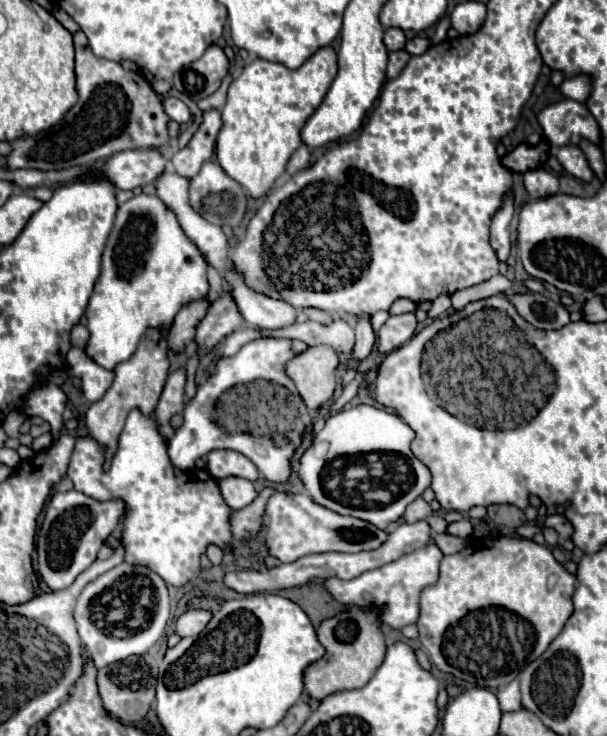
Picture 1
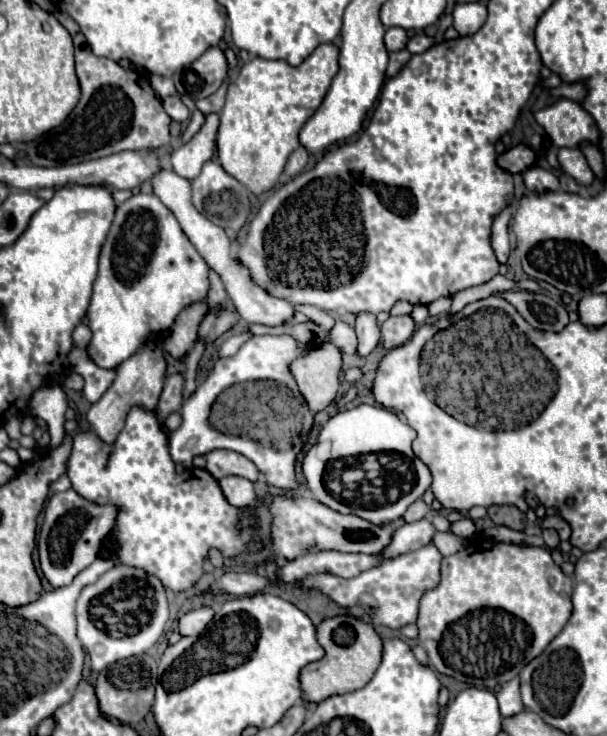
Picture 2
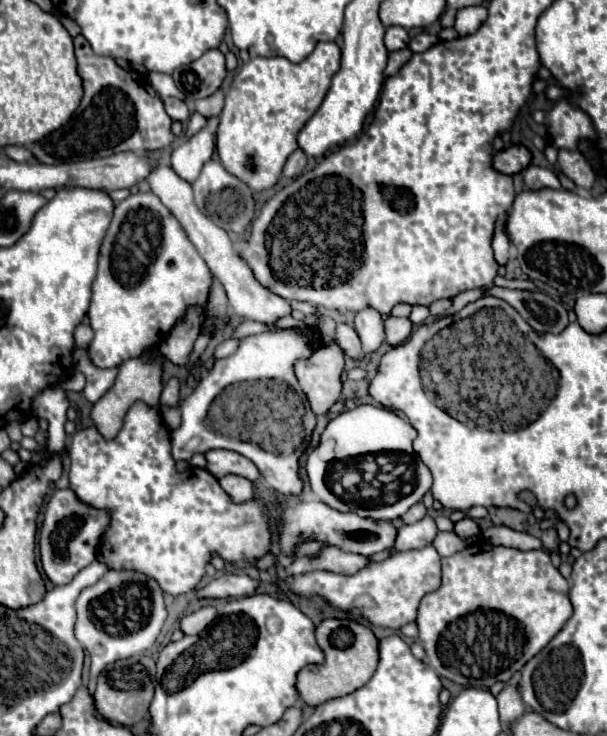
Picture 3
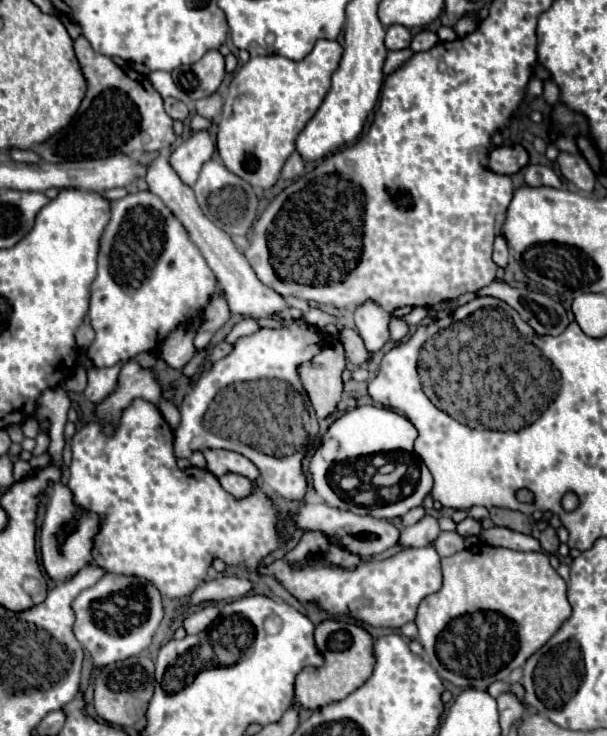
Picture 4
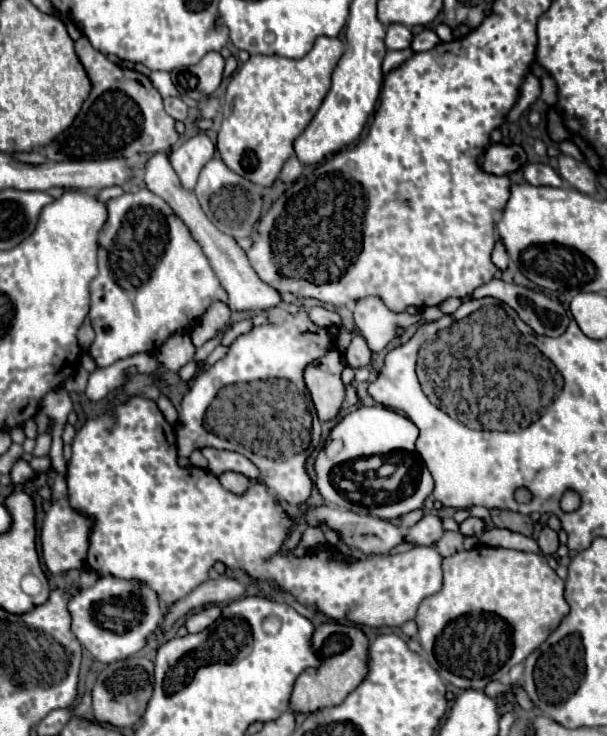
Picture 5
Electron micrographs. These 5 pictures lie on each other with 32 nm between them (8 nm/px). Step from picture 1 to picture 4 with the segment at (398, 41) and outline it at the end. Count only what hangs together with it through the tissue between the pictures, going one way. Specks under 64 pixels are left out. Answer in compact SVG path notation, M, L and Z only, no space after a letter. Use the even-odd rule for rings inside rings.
M388 26L386 30L386 48L402 50L410 46L410 32L404 26Z

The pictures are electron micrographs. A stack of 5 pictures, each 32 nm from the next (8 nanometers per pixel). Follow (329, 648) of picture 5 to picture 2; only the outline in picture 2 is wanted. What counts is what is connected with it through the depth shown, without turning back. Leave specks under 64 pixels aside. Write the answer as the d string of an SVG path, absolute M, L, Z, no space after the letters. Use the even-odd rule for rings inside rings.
M334 616L318 626L318 642L326 656L302 670L302 692L310 702L322 702L332 694L344 694L368 684L382 662L382 638L366 616Z

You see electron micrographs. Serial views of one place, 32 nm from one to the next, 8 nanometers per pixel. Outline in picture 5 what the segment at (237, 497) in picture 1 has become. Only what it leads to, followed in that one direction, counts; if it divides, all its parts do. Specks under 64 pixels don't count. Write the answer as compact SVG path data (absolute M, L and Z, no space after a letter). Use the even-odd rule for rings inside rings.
M224 472L218 480L232 494L244 494L248 490L248 486L250 486L250 480L246 476L238 474L238 472Z

